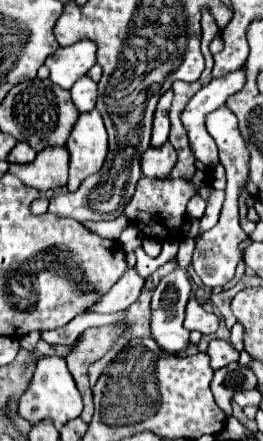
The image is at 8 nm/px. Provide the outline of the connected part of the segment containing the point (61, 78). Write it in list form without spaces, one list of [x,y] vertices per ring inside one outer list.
[[[79,41],[71,47],[59,47],[45,61],[51,71],[49,79],[63,89],[71,89],[73,83],[95,65],[95,51],[93,41]]]

